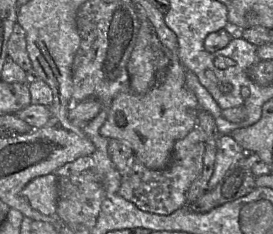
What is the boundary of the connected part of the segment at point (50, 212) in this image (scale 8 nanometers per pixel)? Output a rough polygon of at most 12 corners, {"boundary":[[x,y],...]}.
{"boundary":[[54,173],[27,183],[22,196],[46,216],[55,216],[58,177]]}

